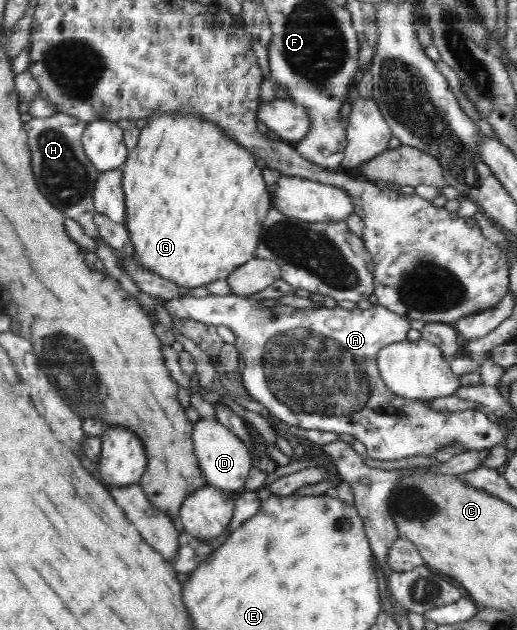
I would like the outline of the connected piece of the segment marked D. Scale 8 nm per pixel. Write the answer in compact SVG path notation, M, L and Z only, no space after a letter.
M202 417L193 426L192 441L197 462L207 486L215 486L224 492L232 492L244 486L245 479L252 468L252 458L245 443L218 420L205 420Z

